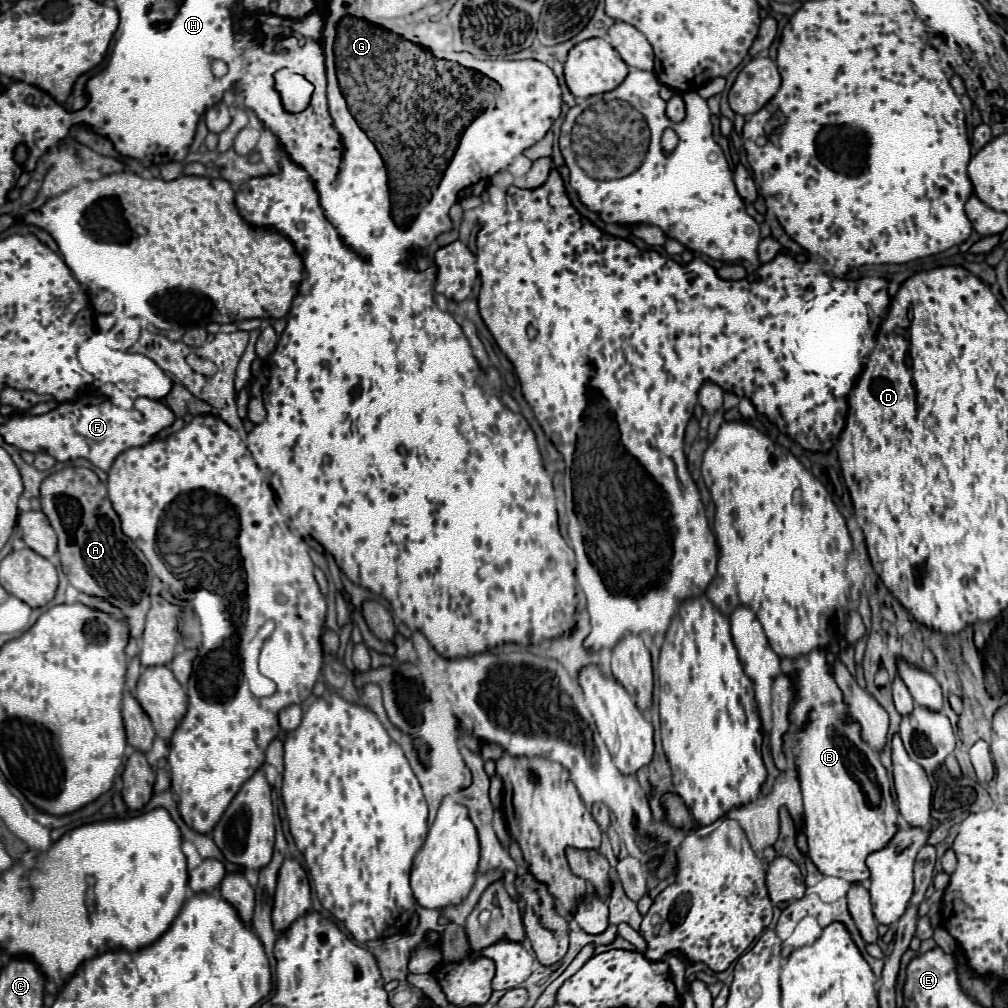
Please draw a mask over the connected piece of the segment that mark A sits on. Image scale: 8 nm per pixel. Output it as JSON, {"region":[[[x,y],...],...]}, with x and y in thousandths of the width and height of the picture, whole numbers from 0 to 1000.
{"region":[[[63,463],[62,467],[56,467],[42,477],[40,501],[42,501],[42,509],[48,513],[50,521],[58,531],[58,551],[60,551],[62,566],[67,572],[69,580],[81,588],[99,592],[109,600],[117,602],[125,612],[125,620],[129,622],[129,632],[139,634],[143,626],[143,612],[149,604],[149,588],[147,582],[143,580],[149,580],[153,568],[149,564],[147,555],[141,551],[135,539],[125,535],[125,531],[119,527],[119,515],[111,505],[111,499],[105,489],[105,481],[89,465]]]}

